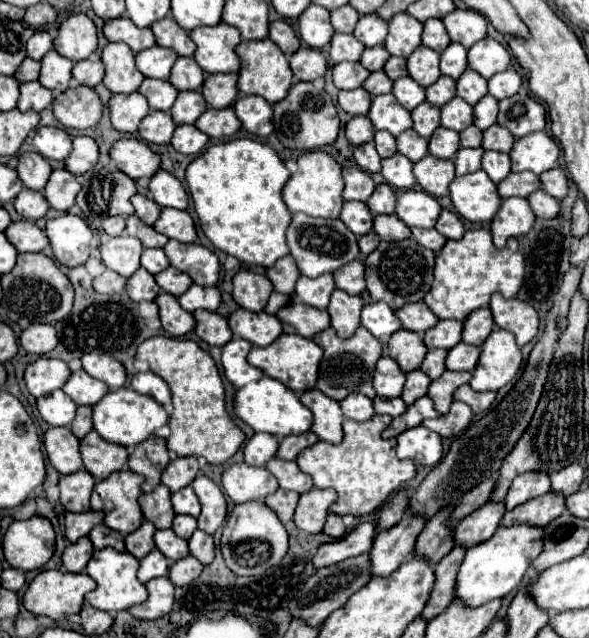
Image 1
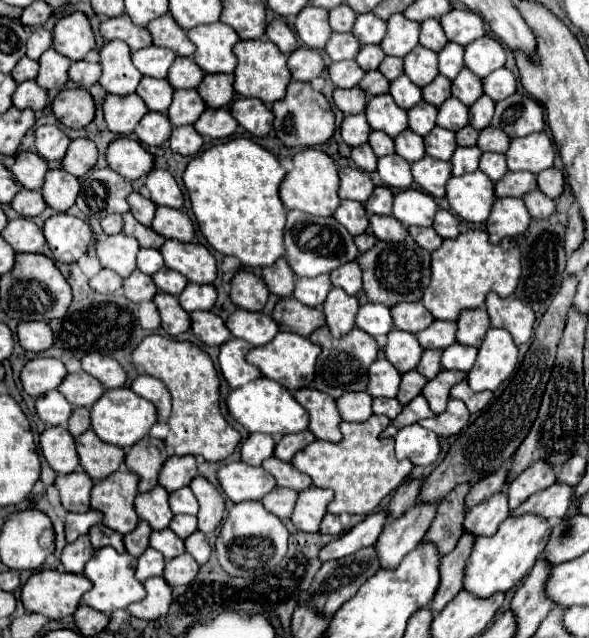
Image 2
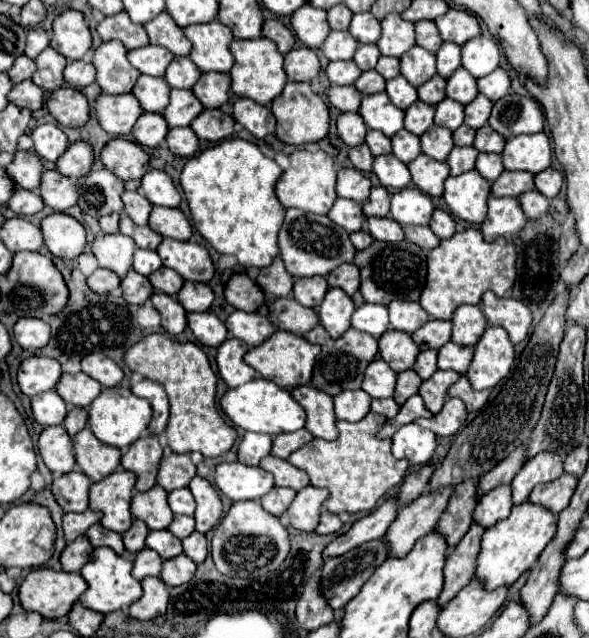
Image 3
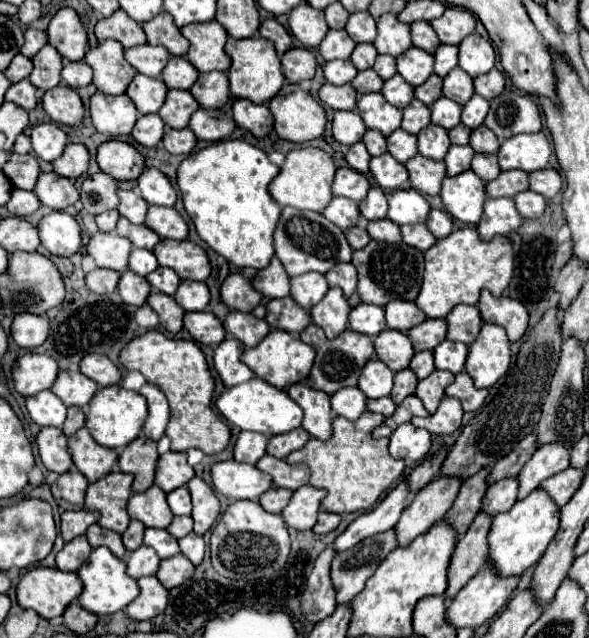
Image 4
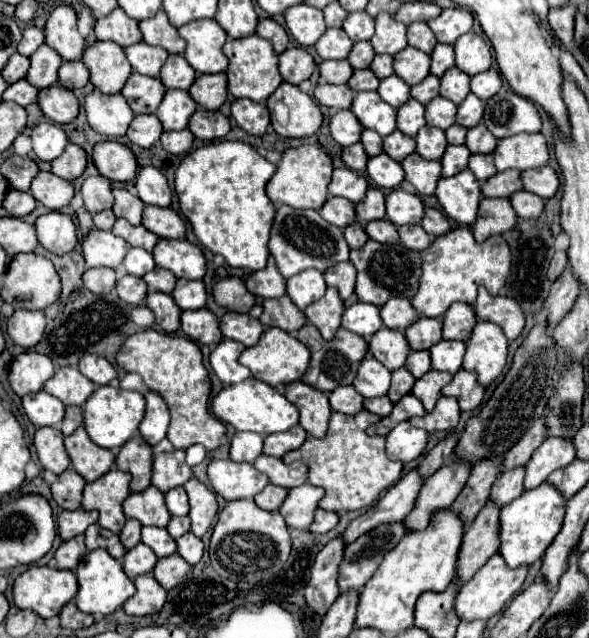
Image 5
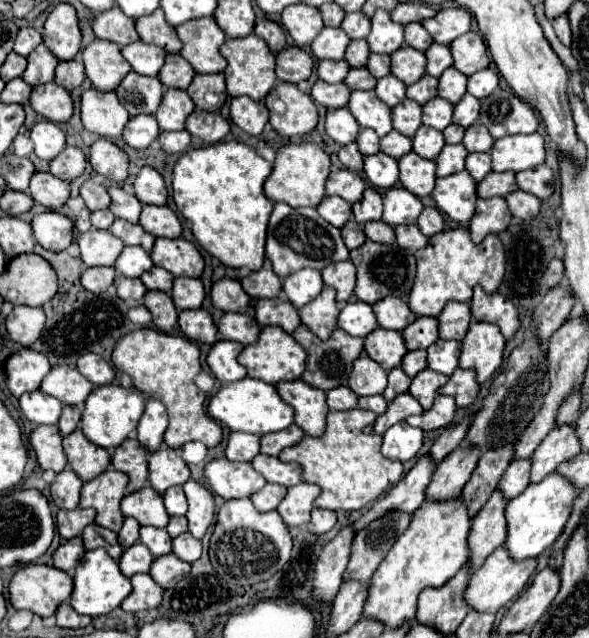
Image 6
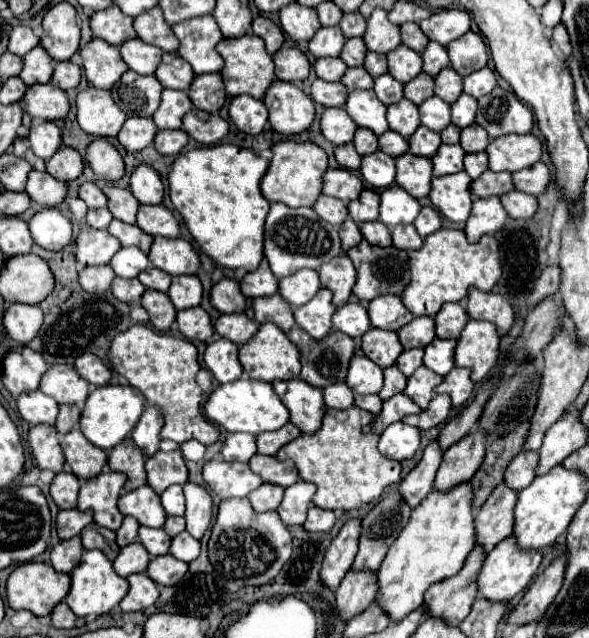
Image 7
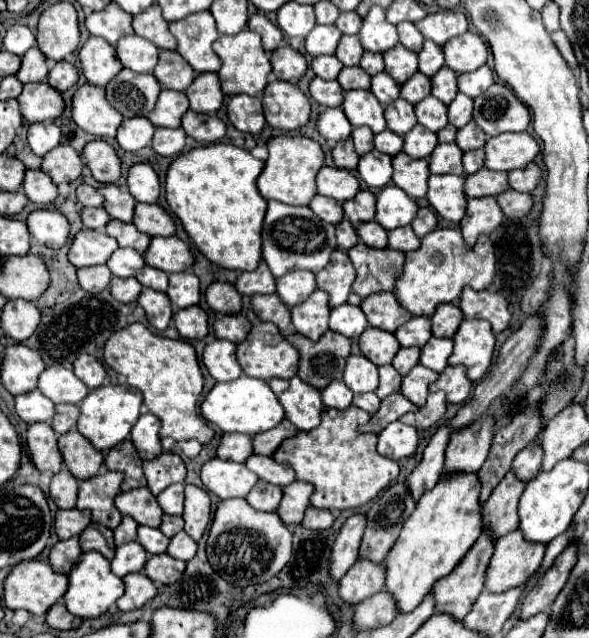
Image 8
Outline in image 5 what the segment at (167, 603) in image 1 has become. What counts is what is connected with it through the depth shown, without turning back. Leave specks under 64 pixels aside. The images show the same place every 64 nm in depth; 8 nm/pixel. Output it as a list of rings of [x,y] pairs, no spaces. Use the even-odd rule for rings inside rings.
[[[142,574],[134,578],[136,594],[124,602],[124,612],[132,616],[144,616],[160,612],[166,600],[166,590],[154,580],[152,574]]]

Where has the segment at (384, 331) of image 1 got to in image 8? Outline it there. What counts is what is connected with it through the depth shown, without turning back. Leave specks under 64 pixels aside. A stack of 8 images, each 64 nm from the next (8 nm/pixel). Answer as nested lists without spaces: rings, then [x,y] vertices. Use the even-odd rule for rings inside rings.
[[[350,304],[332,308],[328,324],[330,324],[332,332],[344,334],[348,338],[358,338],[364,332],[364,328],[368,326],[364,312],[358,306],[350,306]]]

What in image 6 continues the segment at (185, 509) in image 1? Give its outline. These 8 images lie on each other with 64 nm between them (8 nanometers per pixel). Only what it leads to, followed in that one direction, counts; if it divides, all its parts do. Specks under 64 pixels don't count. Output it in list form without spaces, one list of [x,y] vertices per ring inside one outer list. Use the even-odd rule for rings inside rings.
[[[172,486],[168,488],[164,494],[164,506],[166,506],[166,512],[170,516],[184,516],[186,510],[188,510],[188,504],[186,504],[186,496],[182,492],[182,486]]]

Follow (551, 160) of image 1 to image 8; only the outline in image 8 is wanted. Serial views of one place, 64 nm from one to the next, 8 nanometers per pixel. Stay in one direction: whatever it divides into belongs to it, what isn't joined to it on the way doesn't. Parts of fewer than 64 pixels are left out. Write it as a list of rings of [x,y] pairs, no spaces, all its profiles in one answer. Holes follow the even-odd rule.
[[[506,132],[488,138],[484,152],[486,152],[484,166],[488,170],[510,172],[514,168],[524,168],[526,164],[530,164],[540,150],[538,150],[538,142],[530,134]]]

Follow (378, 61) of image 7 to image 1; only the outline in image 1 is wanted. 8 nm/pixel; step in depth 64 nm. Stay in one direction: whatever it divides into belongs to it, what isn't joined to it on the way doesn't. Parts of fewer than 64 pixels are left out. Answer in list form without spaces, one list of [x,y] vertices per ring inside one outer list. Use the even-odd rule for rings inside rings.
[[[390,56],[388,62],[384,64],[384,72],[388,78],[396,80],[400,76],[406,76],[406,58],[400,58],[400,56]]]

